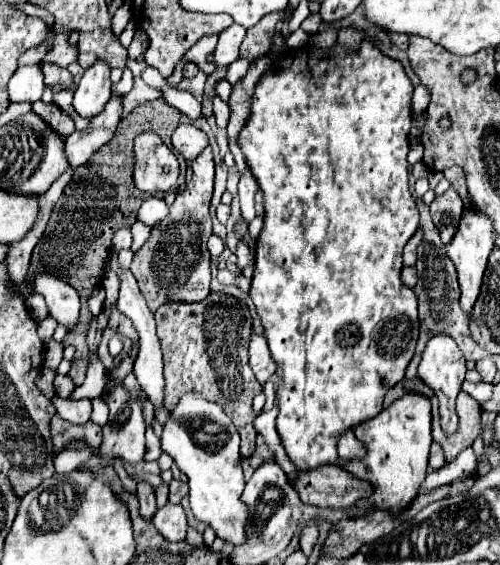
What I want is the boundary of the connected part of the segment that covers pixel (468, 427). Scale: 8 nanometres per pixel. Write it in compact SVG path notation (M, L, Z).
M463 391L457 397L457 415L459 415L459 429L455 435L447 437L433 433L433 439L441 443L445 451L447 463L451 463L463 449L471 447L481 433L481 405Z

